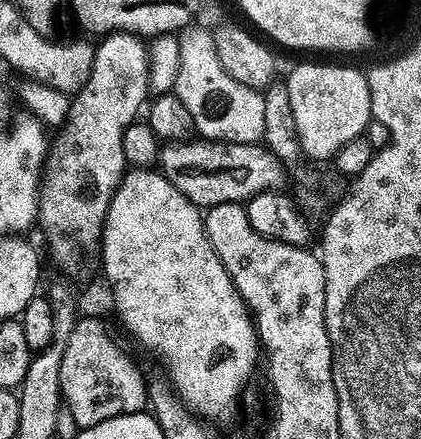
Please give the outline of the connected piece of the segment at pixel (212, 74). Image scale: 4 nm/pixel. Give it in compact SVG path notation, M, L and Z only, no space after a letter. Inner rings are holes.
M191 24L177 35L180 72L173 93L184 100L184 108L192 112L195 131L201 137L215 142L258 142L264 132L263 95L232 80L232 76L224 72L224 64L220 64L220 56L216 56L213 33L198 25Z

